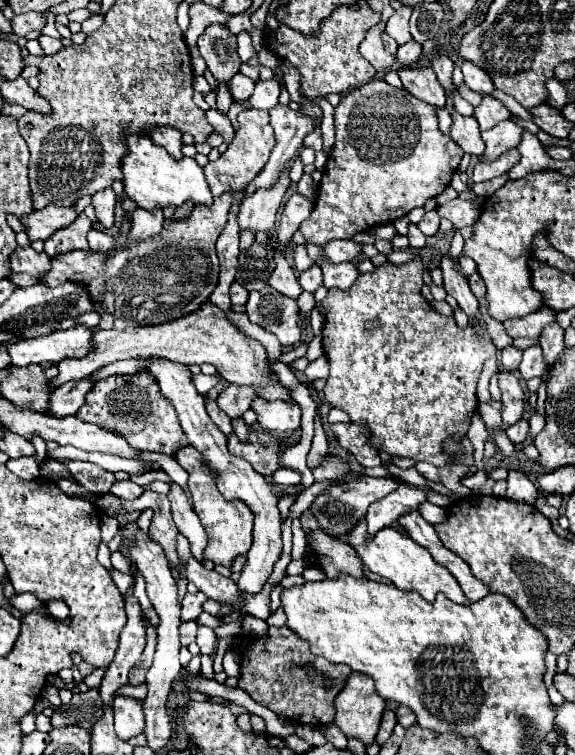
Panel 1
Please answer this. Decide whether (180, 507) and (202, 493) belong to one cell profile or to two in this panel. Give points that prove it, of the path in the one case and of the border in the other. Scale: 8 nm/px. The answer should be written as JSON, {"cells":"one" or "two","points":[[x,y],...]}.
{"cells":"two","points":[[190,499],[195,513],[199,516],[201,525],[203,525],[203,529],[207,532],[208,543],[204,550],[204,560]]}

